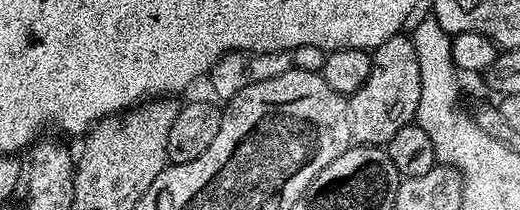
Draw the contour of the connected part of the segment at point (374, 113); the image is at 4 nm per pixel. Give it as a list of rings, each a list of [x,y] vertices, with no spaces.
[[[398,32],[372,51],[373,71],[359,92],[348,95],[349,123],[353,142],[363,146],[384,147],[399,132],[416,119],[419,108],[419,60],[415,56],[412,37]]]

